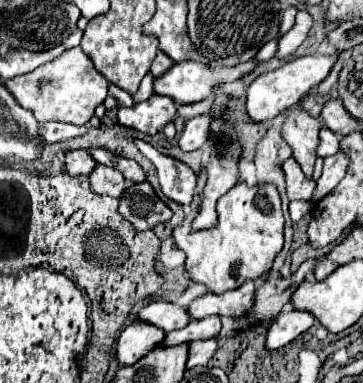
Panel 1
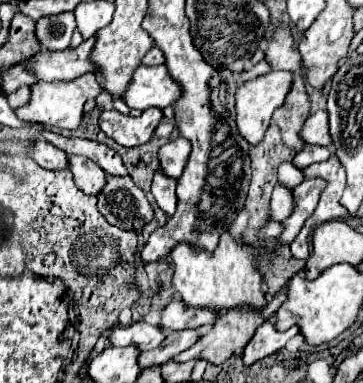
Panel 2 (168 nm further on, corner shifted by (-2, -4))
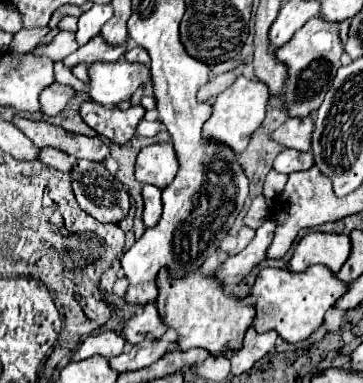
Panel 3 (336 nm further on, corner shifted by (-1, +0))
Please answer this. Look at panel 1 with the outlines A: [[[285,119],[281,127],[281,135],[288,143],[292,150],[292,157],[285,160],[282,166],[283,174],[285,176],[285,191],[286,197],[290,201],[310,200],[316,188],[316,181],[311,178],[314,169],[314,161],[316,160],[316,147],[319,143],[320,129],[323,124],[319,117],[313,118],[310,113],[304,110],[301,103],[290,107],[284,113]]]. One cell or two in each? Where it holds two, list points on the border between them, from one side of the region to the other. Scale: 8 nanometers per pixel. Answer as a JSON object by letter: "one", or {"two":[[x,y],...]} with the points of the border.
{"A":{"two":[[292,156],[301,171],[310,178]]}}

